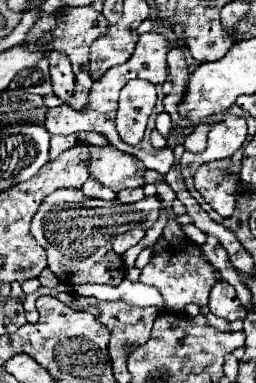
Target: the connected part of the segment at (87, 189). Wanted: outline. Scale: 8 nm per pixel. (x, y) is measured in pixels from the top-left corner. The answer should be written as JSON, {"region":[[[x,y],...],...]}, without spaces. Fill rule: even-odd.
{"region":[[[87,179],[87,183],[81,187],[81,191],[85,193],[85,197],[93,197],[93,199],[105,199],[105,201],[113,201],[115,193],[111,189],[105,189],[99,181]]]}

